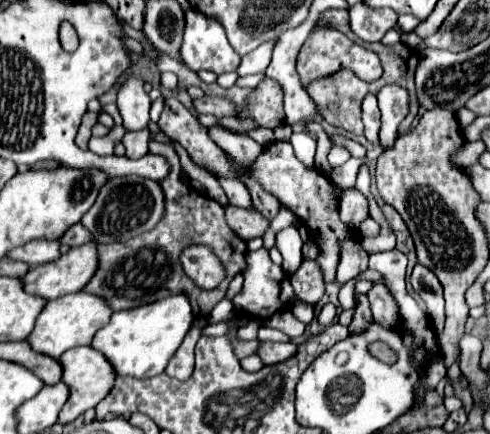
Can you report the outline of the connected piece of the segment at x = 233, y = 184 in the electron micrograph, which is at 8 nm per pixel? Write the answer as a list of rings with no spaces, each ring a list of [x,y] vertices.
[[[205,166],[205,170],[211,172],[217,178],[217,182],[221,184],[221,188],[225,190],[225,194],[229,198],[229,204],[235,204],[235,206],[251,206],[249,192],[247,192],[247,188],[245,188],[245,184],[241,180],[235,180],[235,178],[219,178],[217,172],[209,170],[207,166]]]

